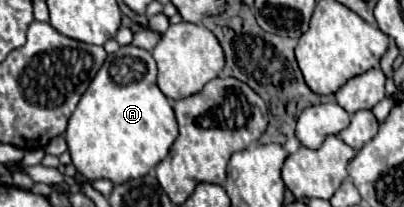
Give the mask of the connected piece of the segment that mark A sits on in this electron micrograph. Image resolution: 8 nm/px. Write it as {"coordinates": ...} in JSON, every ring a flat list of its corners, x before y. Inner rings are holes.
{"coordinates":[[121,46,115,54,107,56,65,130,73,166,81,176,89,180,107,178,113,184,123,184,145,176,167,158,179,130,173,108,159,90,155,76,155,60,147,50]]}

